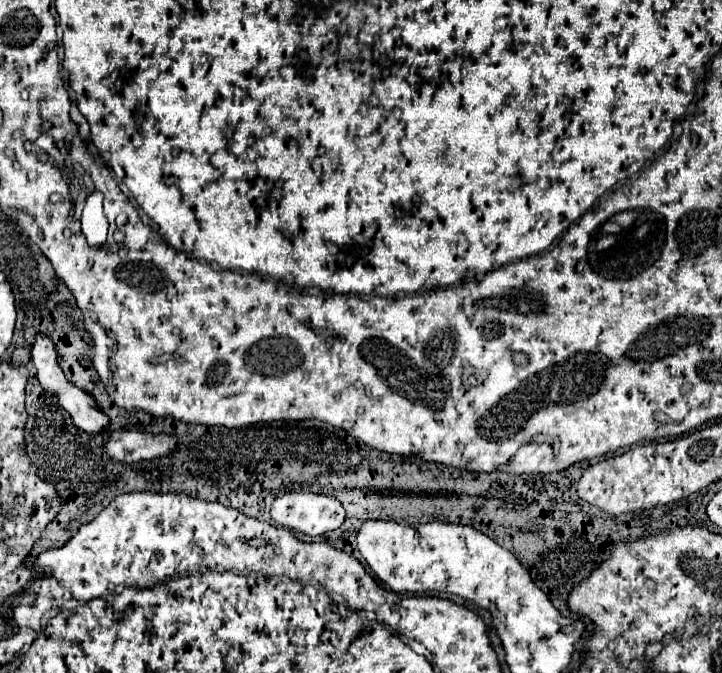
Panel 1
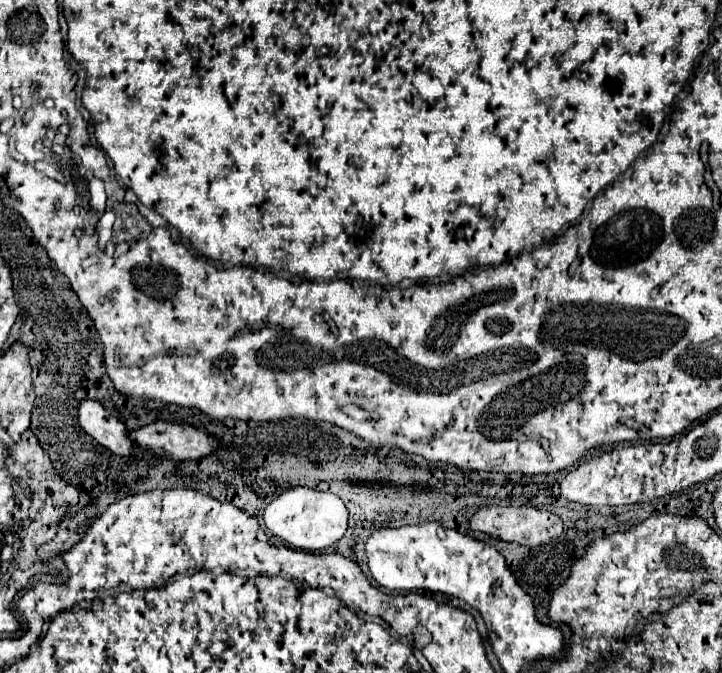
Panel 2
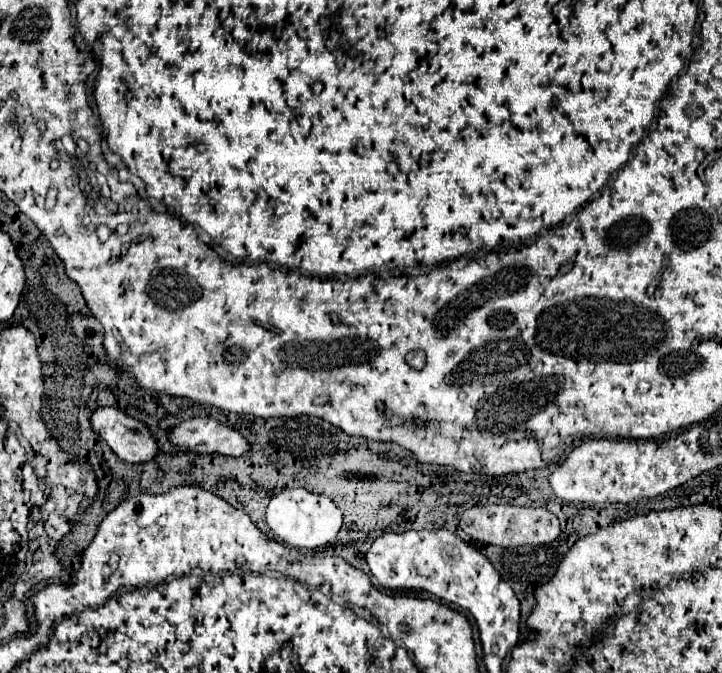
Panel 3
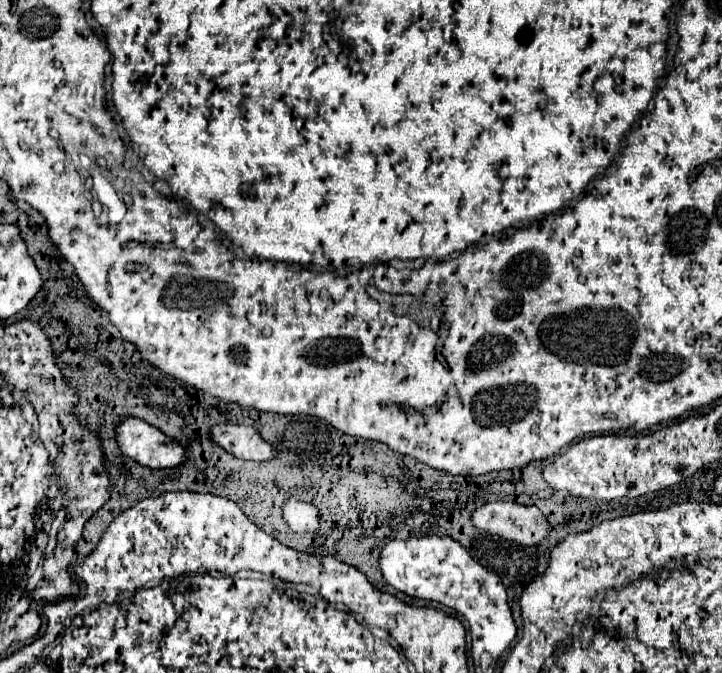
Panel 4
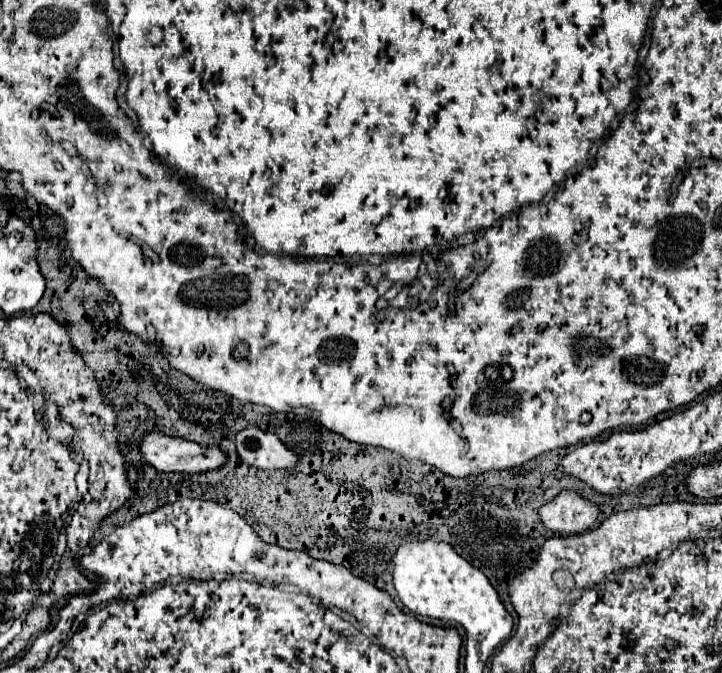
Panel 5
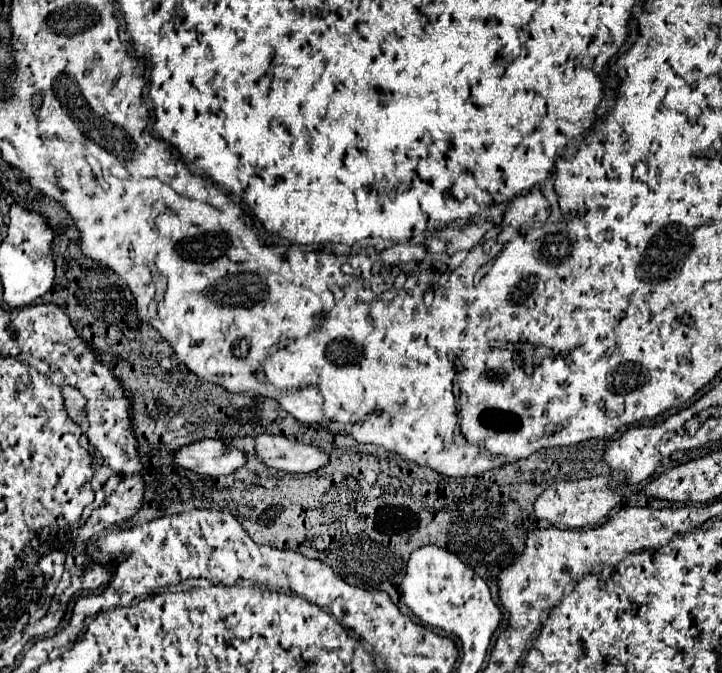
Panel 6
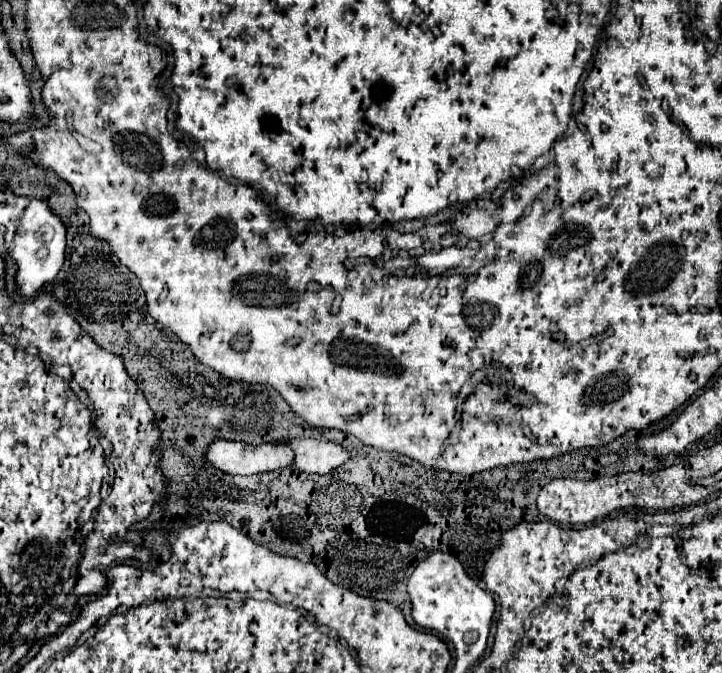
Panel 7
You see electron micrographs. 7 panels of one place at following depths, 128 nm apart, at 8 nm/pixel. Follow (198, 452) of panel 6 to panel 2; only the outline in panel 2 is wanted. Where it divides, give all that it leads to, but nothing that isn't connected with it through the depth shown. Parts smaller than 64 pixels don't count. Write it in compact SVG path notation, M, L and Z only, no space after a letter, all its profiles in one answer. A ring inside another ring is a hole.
M84 400L80 404L80 426L98 444L108 448L116 456L130 456L134 452L132 438L122 420L110 414L100 402Z

